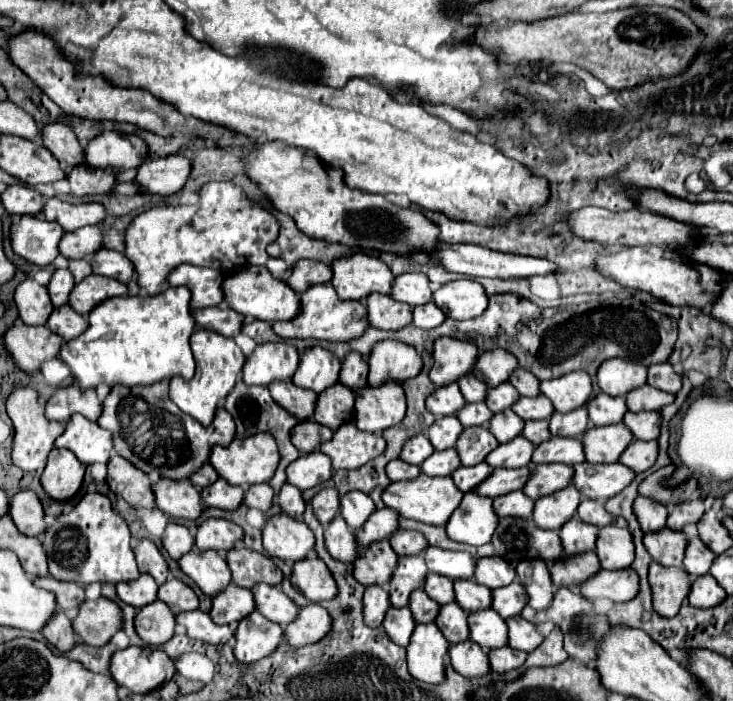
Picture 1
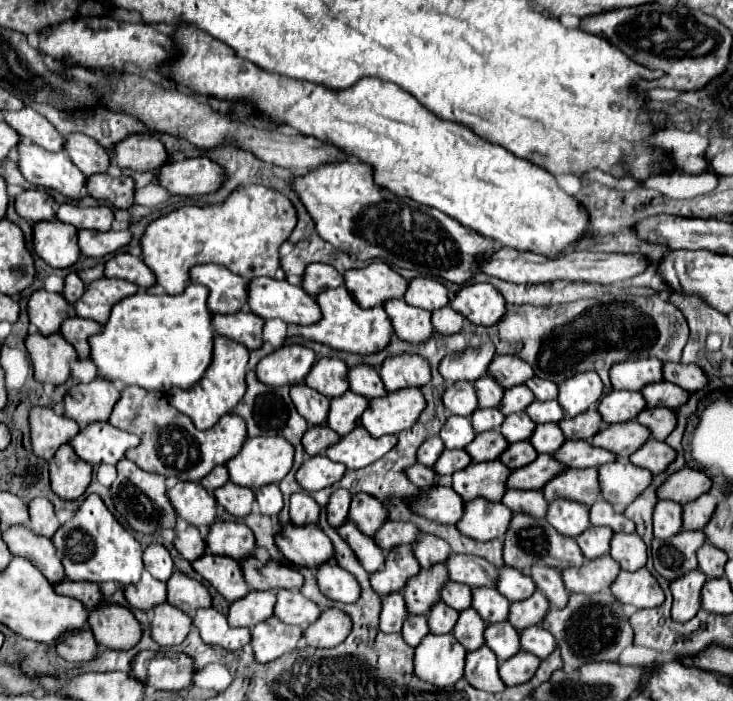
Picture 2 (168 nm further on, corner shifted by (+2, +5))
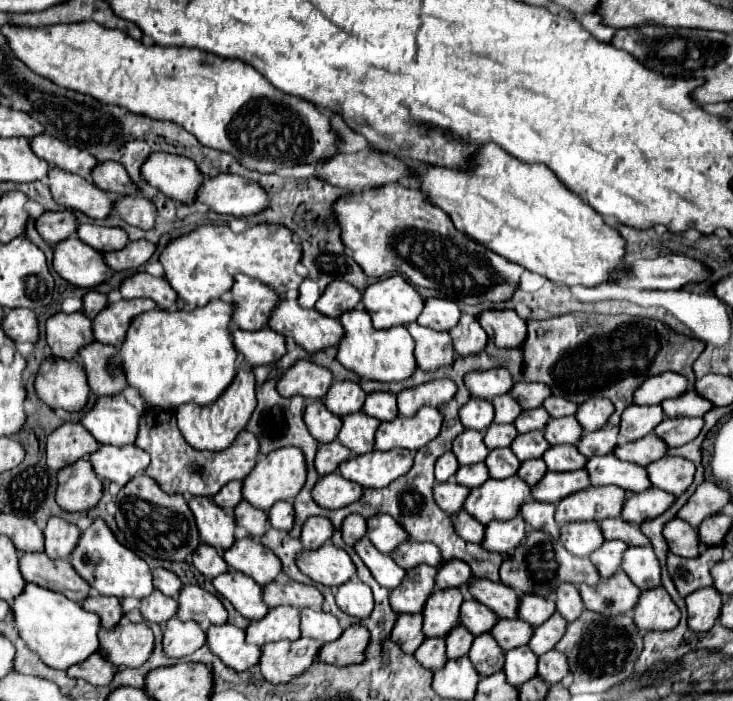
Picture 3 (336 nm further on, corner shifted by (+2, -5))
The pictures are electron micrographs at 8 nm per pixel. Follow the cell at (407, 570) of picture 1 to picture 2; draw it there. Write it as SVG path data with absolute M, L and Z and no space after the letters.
M433 566L433 570L421 570L409 586L405 586L405 602L409 606L411 614L423 614L427 616L429 610L441 602L441 590L449 582L447 566Z

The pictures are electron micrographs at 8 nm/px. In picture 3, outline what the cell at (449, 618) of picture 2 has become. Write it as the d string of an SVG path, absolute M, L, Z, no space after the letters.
M457 626L453 628L453 632L449 632L449 636L445 636L445 644L447 644L447 658L459 658L465 656L471 648L473 636L467 636L467 628L465 626Z

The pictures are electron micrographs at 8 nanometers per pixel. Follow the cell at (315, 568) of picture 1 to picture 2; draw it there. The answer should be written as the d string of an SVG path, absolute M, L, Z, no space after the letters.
M327 562L325 566L321 566L321 570L317 570L317 582L327 598L343 604L353 604L361 596L361 586L357 578L353 578L351 572L343 570L335 562Z

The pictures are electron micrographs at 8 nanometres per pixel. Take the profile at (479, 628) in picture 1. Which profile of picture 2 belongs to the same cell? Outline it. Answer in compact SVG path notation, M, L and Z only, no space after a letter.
M501 622L501 626L487 626L485 642L495 652L499 662L505 662L521 652L519 632L509 622Z

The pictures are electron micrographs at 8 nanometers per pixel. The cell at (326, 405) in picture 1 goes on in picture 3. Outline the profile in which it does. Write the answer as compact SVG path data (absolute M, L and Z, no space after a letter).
M355 412L355 414L345 416L341 420L343 420L343 426L341 426L337 440L343 446L347 446L353 454L365 454L375 448L373 436L375 436L375 430L381 422L373 420L373 416L367 416L365 412Z

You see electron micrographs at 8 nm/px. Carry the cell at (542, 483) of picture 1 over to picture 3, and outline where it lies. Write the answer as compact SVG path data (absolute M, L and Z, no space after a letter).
M589 486L565 500L557 502L555 520L559 526L579 520L601 522L605 518L621 516L625 490L617 486Z

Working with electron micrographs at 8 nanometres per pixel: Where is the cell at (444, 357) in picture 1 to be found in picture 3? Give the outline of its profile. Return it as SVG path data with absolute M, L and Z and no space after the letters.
M489 368L481 372L467 372L465 374L465 386L469 388L471 396L475 398L485 398L491 400L499 394L507 394L513 386L513 380L507 372L507 368Z

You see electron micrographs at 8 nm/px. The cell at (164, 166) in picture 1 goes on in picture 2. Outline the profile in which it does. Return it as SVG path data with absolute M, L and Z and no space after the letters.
M207 156L185 158L169 162L159 172L159 184L171 194L203 196L217 192L225 182L225 170L221 164Z

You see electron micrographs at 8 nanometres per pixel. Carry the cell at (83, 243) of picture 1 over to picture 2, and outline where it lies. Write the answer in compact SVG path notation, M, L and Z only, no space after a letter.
M83 230L79 232L79 242L81 242L81 252L85 256L93 258L103 258L107 254L115 254L117 250L129 246L133 234L131 230L109 230L105 234L97 234L95 230Z

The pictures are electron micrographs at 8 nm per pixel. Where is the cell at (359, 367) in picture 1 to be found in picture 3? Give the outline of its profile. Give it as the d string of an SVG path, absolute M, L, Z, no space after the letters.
M371 392L371 394L367 394L365 404L363 404L363 412L367 412L369 416L373 416L381 422L393 420L399 414L395 394L389 394L389 392Z

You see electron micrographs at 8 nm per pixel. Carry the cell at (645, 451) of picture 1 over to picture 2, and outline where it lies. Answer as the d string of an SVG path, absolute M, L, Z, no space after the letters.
M649 438L649 442L645 442L645 446L641 446L641 450L637 450L635 454L631 454L631 462L639 468L647 468L653 474L661 474L665 472L665 468L675 462L677 452L667 446L665 442L659 442L655 438Z

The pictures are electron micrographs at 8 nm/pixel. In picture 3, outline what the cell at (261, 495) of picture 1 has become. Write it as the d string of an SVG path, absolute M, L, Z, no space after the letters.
M277 502L277 504L273 504L273 508L269 508L269 512L267 512L267 516L269 516L269 524L273 526L273 528L277 528L277 530L285 530L285 532L289 532L291 530L291 526L293 526L293 504L289 504L289 502Z

